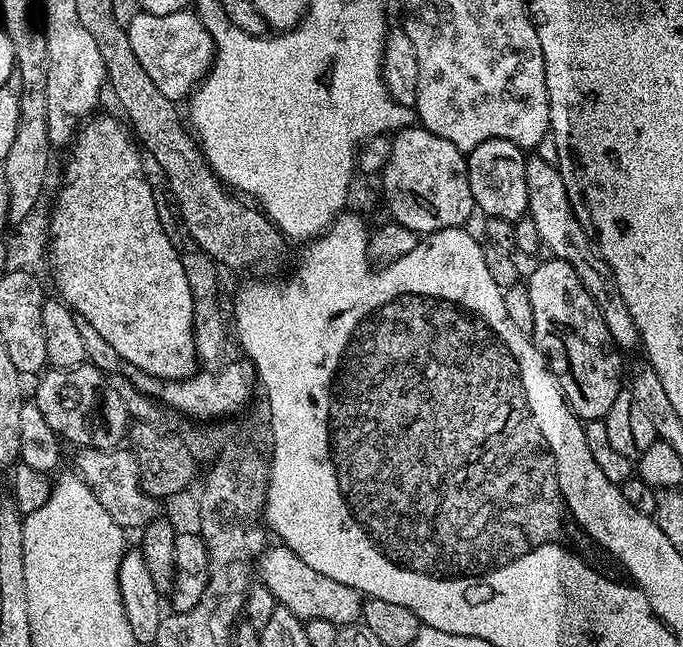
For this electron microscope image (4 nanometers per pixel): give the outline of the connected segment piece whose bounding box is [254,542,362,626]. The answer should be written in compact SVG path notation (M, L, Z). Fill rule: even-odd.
M273 543L273 548L268 548L260 556L254 572L258 575L259 583L274 594L277 605L290 610L300 620L325 620L334 622L338 626L355 624L362 616L362 593L346 586L342 582L334 582L334 578L326 578L326 574L318 574L311 566L306 566L298 554L294 554L283 544Z

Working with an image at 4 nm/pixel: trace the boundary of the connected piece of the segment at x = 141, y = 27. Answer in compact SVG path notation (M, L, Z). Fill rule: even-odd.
M141 10L126 27L130 46L134 54L138 54L142 70L150 74L150 82L154 82L154 86L158 86L158 90L162 90L166 98L180 102L184 95L187 97L211 72L216 44L206 26L202 26L195 11L185 10L159 16Z

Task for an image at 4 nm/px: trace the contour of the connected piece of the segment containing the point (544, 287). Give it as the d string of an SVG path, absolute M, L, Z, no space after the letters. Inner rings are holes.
M547 258L529 276L526 276L530 306L534 306L534 330L531 337L547 360L549 368L556 376L564 397L568 399L568 407L580 417L581 421L603 420L604 415L614 406L614 398L622 391L620 384L621 349L616 347L610 338L610 330L606 330L606 322L586 286L582 286L582 278L574 274L574 266L570 262L562 262L555 258Z

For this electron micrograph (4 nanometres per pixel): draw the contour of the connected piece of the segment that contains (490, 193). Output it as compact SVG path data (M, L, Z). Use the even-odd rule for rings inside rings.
M494 138L474 146L472 152L467 153L468 181L472 203L477 209L484 211L485 217L506 218L513 222L520 220L528 210L528 195L526 194L526 152L514 142L506 142L502 138Z

